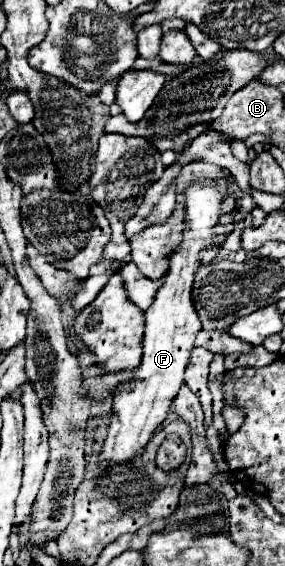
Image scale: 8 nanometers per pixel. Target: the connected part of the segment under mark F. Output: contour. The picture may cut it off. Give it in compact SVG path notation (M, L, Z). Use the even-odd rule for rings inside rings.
M191 183L185 195L185 231L183 241L167 255L169 269L163 275L163 285L155 293L151 307L145 311L145 333L143 333L143 359L139 369L119 383L113 395L113 413L109 435L103 445L101 463L107 467L115 463L127 463L135 453L141 453L147 441L153 437L155 429L169 415L171 399L183 385L183 371L189 363L189 351L195 347L195 333L201 329L195 303L191 299L195 273L201 267L199 255L203 249L211 247L215 235L215 223L225 195L219 195L215 183Z

